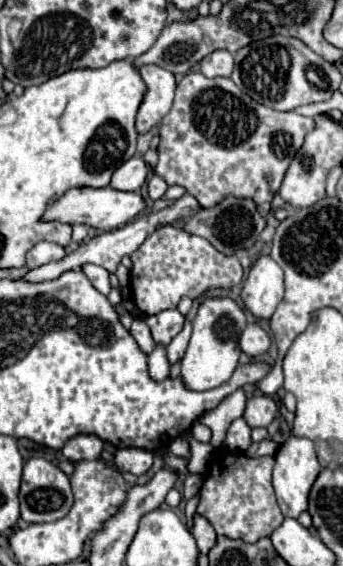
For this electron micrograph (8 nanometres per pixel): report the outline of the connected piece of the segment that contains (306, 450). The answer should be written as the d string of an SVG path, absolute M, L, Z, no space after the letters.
M287 438L281 448L275 454L275 468L273 468L273 488L277 494L277 502L281 512L287 518L299 518L301 512L307 510L307 498L309 498L309 490L315 482L315 478L319 476L321 466L317 462L315 456L315 448L313 442L309 442L307 438Z

